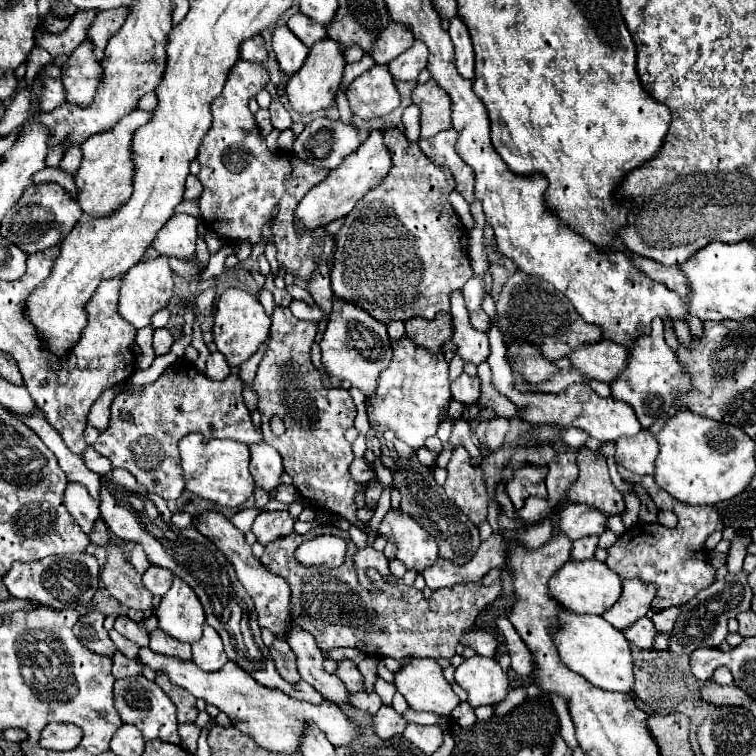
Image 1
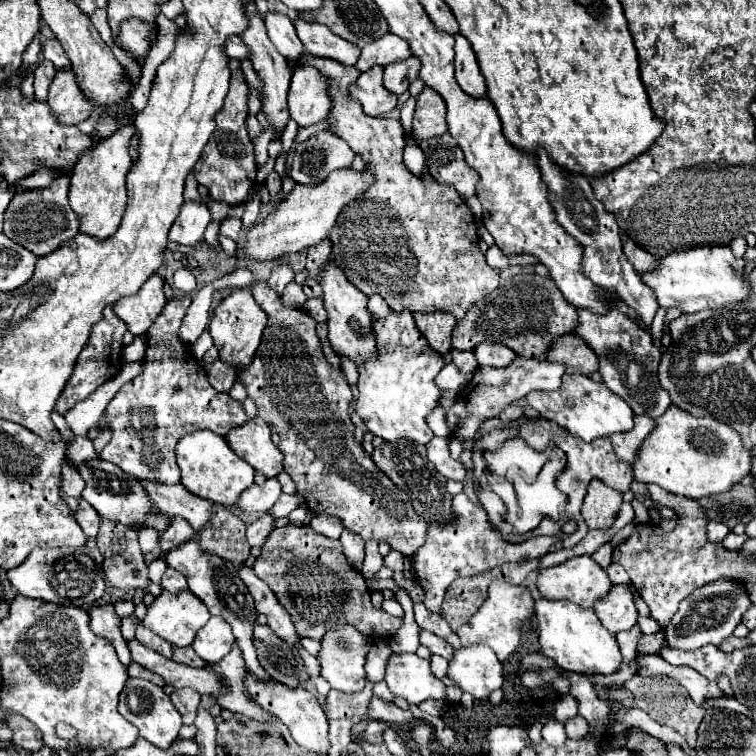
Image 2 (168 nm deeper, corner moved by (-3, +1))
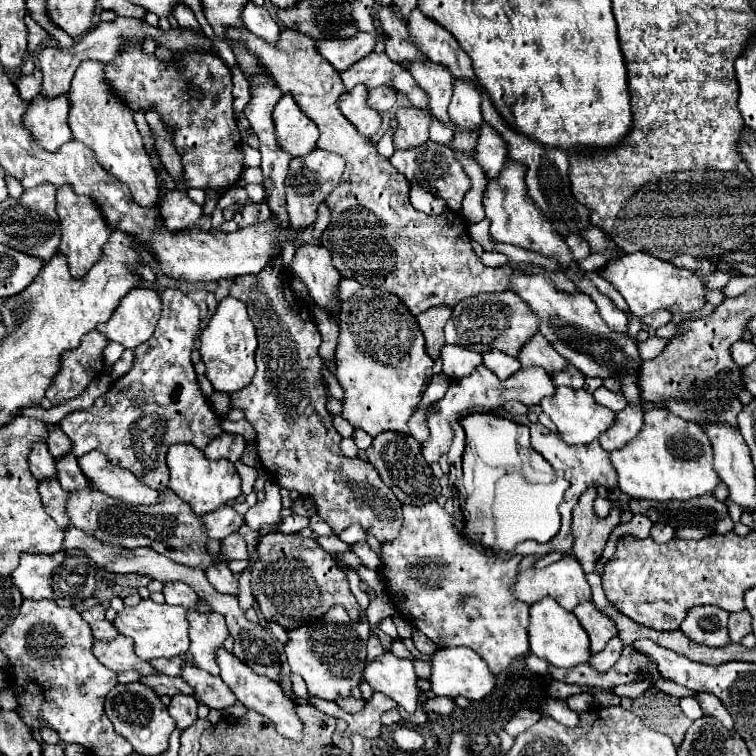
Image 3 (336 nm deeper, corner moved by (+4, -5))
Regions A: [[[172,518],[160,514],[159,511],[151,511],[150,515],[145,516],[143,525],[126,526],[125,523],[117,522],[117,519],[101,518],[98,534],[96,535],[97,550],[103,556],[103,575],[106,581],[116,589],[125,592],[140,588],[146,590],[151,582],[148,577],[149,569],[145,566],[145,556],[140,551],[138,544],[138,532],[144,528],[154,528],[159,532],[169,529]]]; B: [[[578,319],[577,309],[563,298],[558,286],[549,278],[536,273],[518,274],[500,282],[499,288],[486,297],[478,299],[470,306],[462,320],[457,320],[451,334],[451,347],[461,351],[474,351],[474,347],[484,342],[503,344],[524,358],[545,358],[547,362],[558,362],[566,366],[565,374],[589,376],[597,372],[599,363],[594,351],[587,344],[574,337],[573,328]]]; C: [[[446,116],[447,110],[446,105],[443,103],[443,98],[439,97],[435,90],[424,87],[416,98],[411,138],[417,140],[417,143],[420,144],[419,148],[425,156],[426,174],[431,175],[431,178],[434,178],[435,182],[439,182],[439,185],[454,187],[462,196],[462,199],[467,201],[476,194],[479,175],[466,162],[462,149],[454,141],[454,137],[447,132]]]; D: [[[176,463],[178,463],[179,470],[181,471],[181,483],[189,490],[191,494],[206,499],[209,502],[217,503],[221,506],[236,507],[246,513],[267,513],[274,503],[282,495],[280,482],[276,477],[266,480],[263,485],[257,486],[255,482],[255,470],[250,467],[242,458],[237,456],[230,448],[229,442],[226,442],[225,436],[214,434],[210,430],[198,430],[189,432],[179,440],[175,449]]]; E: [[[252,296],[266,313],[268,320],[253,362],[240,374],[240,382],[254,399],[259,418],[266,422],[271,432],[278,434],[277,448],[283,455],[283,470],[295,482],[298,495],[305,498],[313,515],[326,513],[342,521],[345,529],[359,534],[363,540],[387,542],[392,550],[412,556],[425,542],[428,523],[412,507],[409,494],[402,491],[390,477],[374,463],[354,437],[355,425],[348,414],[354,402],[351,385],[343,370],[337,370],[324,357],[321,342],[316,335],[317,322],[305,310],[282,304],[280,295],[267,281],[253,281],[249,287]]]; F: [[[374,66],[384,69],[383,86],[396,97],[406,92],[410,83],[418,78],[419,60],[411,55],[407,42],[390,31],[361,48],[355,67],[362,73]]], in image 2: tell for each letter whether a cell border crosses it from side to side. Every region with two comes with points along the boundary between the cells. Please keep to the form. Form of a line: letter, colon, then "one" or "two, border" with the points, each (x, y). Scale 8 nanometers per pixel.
A: one
B: two, border (572, 333), (556, 337), (549, 344), (544, 357)
C: two, border (446, 131), (422, 140), (419, 143)
D: two, border (254, 484), (244, 489), (238, 495), (233, 505)
E: one
F: two, border (410, 54), (404, 59), (389, 64), (384, 69)

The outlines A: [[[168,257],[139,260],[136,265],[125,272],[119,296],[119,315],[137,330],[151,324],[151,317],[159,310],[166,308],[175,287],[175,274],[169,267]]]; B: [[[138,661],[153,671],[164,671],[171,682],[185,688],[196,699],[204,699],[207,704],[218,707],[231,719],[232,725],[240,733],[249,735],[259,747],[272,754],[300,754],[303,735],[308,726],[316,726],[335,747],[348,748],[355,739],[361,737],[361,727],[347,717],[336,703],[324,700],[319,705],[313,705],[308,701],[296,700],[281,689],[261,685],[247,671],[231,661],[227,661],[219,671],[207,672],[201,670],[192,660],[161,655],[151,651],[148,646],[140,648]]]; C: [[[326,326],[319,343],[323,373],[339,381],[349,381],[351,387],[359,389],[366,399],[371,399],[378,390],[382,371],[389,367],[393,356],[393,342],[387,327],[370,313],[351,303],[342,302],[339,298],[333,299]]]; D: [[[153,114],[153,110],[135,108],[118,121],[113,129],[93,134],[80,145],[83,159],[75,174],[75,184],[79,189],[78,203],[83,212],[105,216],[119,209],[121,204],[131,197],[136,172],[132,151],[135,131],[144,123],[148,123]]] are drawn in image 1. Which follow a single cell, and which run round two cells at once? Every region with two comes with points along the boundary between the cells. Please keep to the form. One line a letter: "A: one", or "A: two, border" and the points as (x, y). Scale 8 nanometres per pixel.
A: one
B: one
C: one
D: one

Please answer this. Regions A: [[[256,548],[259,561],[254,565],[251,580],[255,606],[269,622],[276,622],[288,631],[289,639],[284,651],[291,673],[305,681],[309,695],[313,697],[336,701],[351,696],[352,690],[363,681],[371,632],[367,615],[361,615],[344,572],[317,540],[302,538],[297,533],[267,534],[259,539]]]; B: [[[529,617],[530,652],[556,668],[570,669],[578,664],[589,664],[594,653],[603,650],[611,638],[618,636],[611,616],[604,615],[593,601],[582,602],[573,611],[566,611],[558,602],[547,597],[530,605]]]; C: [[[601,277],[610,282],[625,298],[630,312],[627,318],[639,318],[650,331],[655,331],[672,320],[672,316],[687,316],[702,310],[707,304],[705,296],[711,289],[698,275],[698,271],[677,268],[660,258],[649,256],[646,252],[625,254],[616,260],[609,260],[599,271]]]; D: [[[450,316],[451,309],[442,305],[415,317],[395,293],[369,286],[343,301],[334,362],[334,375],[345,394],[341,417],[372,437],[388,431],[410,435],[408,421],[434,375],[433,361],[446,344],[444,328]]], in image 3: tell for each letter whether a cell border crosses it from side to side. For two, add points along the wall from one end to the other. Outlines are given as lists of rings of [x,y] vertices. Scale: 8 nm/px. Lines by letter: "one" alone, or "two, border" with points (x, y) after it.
A: two, border (361, 615), (358, 620), (354, 620), (341, 605), (335, 604), (321, 617), (287, 630)
B: two, border (572, 611), (588, 635), (589, 647), (593, 653)
C: two, border (630, 311), (642, 316), (646, 313), (662, 309), (667, 310), (672, 315)
D: two, border (416, 317), (416, 324), (424, 340), (424, 350), (434, 360)

